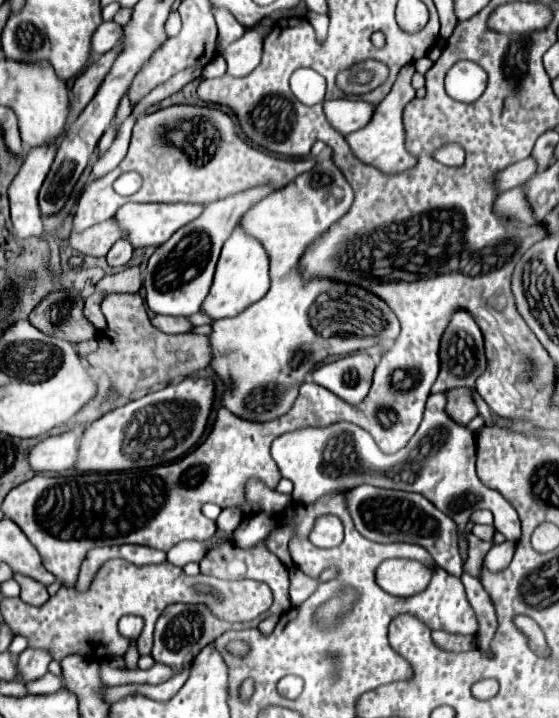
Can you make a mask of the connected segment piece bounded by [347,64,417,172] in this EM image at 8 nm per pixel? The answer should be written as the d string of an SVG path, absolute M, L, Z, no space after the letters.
M407 64L399 72L397 82L391 88L391 92L385 96L385 100L375 110L375 116L371 118L371 122L365 128L347 136L347 142L351 144L351 150L355 152L355 156L361 158L361 162L371 164L383 172L403 172L417 164L417 156L409 154L405 148L405 128L403 128L403 110L415 98L415 90L411 88L413 72L415 72L413 64Z

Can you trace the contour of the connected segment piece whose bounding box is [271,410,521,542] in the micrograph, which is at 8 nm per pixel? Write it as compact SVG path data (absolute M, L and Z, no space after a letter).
M427 410L415 436L395 454L383 454L377 446L365 448L365 442L361 444L361 430L363 428L349 422L319 428L319 448L305 448L305 438L311 438L313 434L311 428L287 432L273 442L273 460L277 462L281 476L295 484L291 496L297 504L313 504L333 490L351 490L361 484L371 484L377 488L423 494L443 514L451 516L461 530L475 508L487 508L495 516L495 528L507 538L507 542L519 540L521 522L517 510L503 500L497 490L487 488L475 472L475 434L467 426L455 422L445 410Z

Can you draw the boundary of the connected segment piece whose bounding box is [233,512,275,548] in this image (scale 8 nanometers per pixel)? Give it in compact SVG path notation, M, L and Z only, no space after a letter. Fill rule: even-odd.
M265 512L255 514L247 524L237 528L237 532L233 534L233 540L243 548L255 546L259 540L263 540L273 530L273 526L275 526L273 516L267 516Z

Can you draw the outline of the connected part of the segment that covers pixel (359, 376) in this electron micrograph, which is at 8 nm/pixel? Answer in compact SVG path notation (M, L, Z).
M357 352L317 368L311 378L319 386L337 394L343 402L359 406L371 388L373 370L373 358L365 352Z

